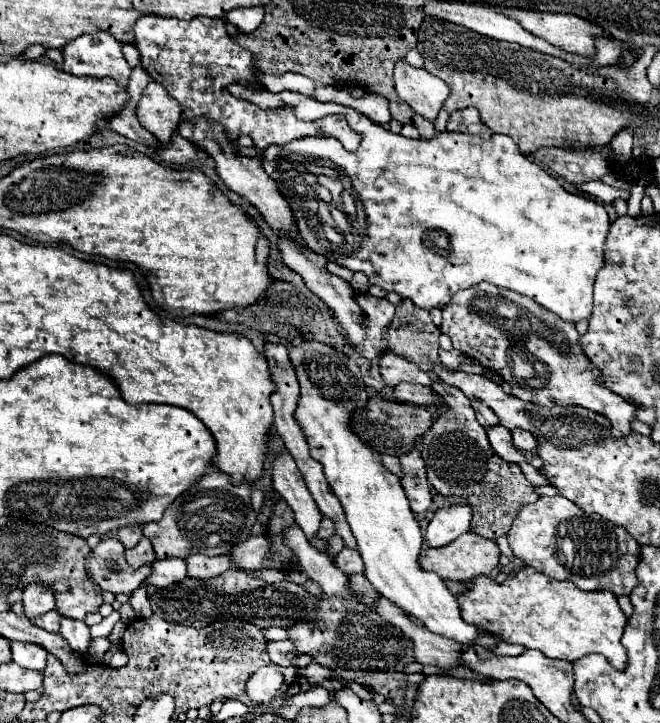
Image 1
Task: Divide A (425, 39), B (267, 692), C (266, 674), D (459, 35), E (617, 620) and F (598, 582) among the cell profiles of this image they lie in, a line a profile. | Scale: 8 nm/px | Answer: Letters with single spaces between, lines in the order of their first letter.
A D
B C
E
F

